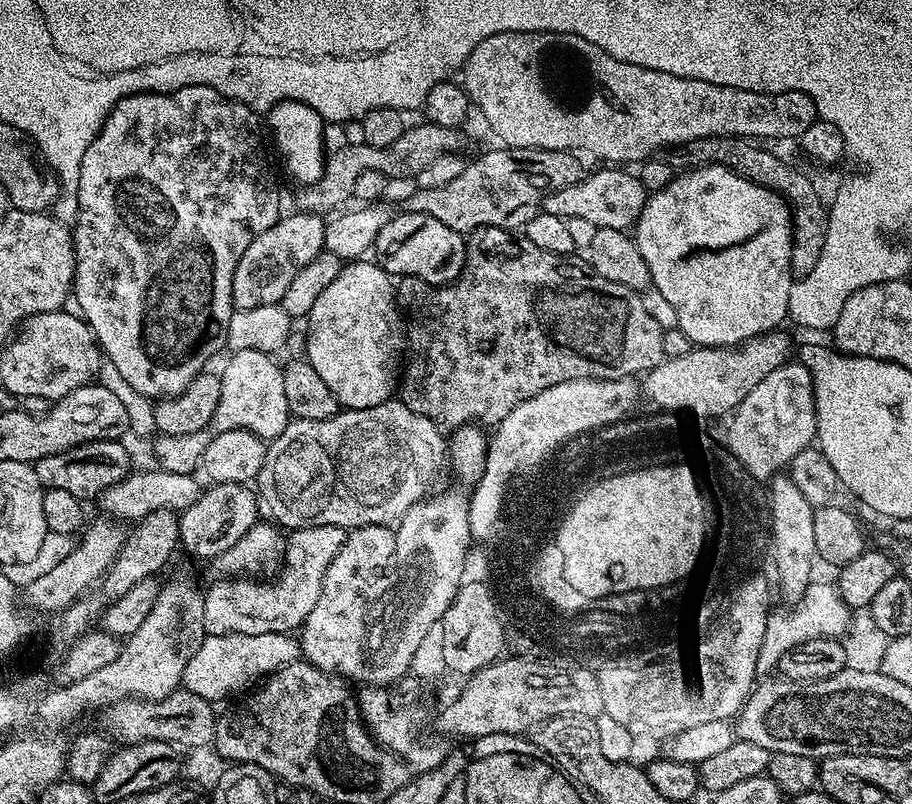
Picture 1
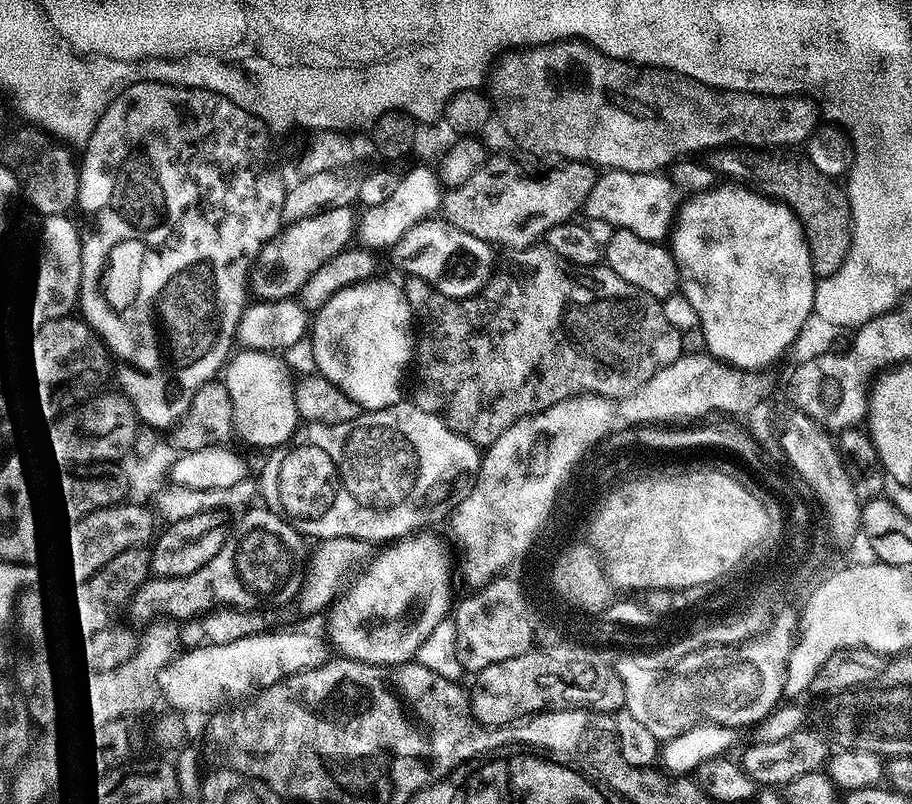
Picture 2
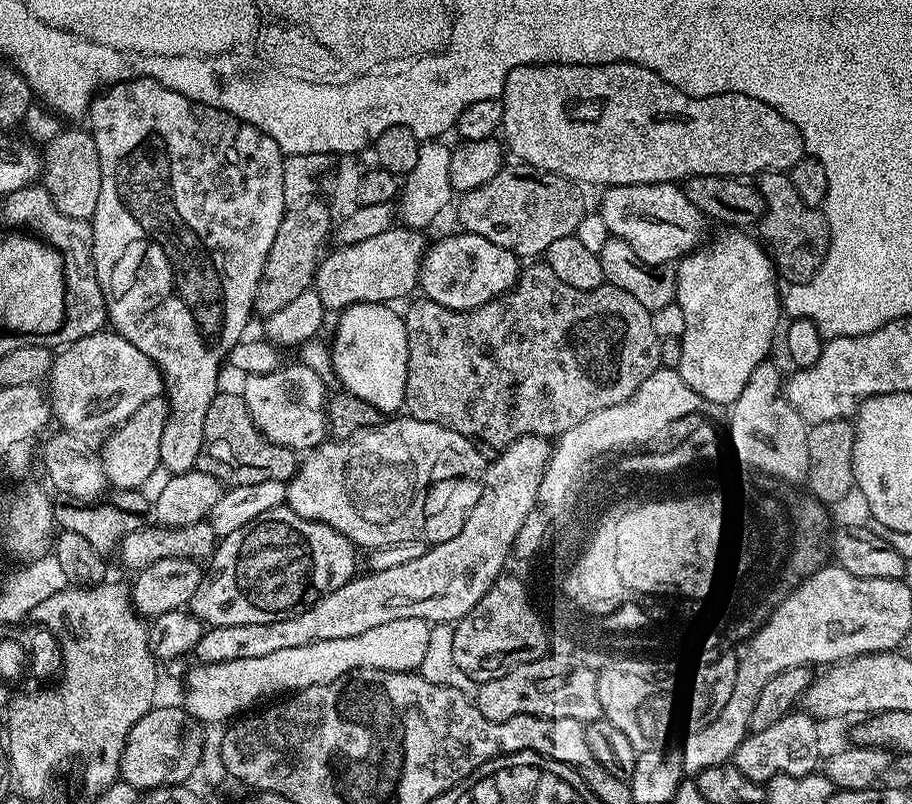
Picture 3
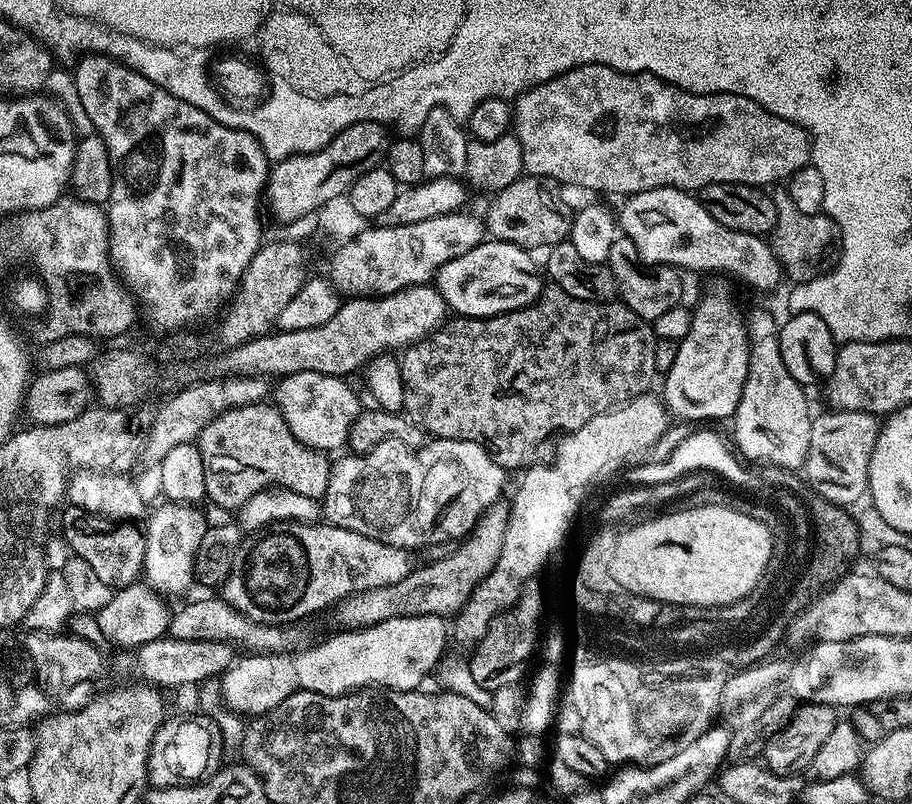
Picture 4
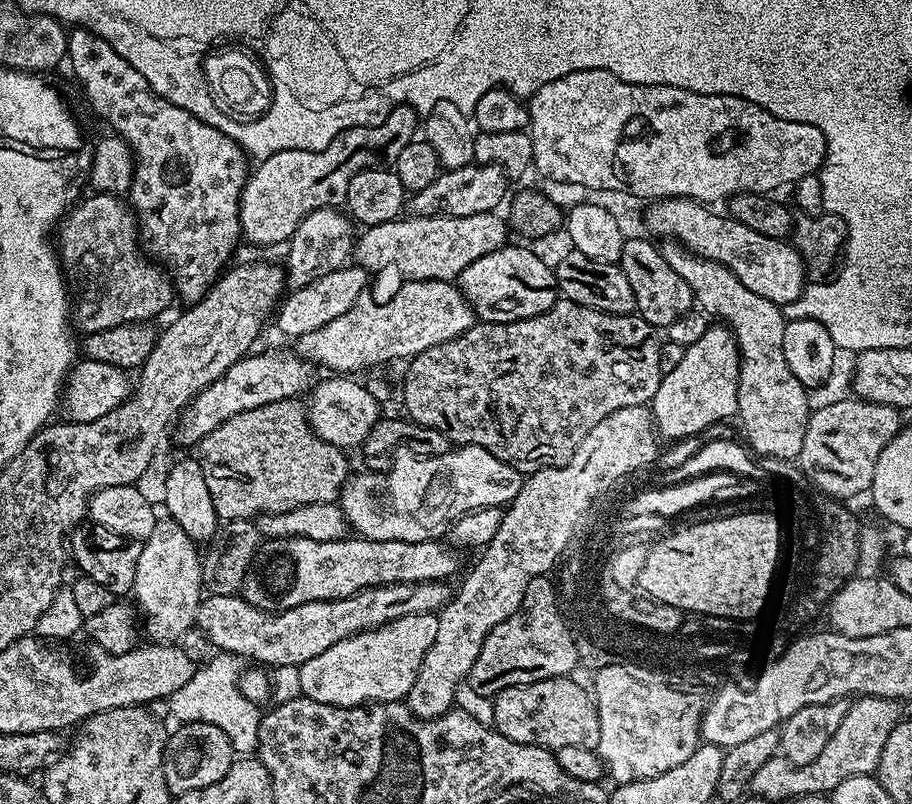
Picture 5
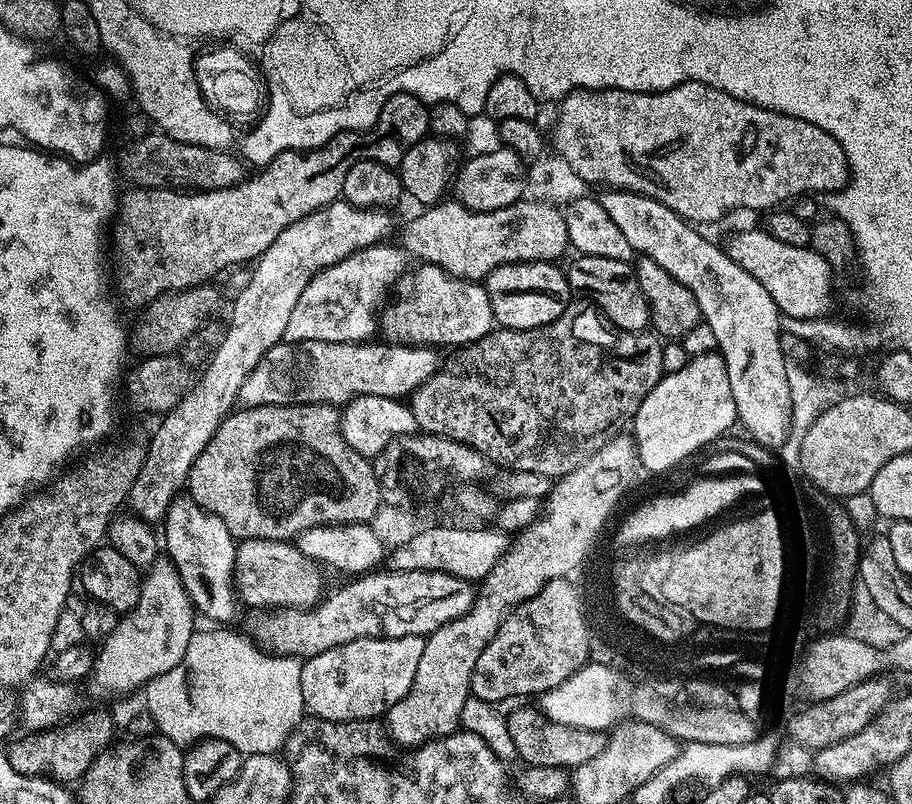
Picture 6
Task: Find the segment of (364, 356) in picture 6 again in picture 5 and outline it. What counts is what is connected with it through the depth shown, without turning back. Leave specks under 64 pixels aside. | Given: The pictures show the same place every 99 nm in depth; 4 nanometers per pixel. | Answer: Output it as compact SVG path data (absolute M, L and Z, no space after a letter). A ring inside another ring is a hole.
M295 351L260 352L244 356L224 376L219 376L206 390L199 392L188 401L188 407L180 413L176 428L176 440L180 444L199 445L203 436L208 436L222 422L234 418L234 414L242 414L246 410L258 410L258 406L270 406L270 402L295 400L303 397L313 387L313 365L296 355Z

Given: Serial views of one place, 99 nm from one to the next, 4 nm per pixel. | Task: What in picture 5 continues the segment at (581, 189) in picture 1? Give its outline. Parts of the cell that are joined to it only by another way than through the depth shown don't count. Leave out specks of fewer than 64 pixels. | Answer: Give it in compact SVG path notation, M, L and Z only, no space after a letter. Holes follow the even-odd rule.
M670 196L649 203L645 208L648 209L644 212L644 224L653 232L653 237L668 236L664 238L679 244L681 248L687 248L693 256L726 266L734 278L738 278L746 290L754 290L758 298L766 298L783 306L794 302L804 293L805 265L797 248L788 240L758 234L758 230L750 230L750 226L742 226L742 222L723 215L720 217L712 212L716 210L698 200L687 200L681 196Z

